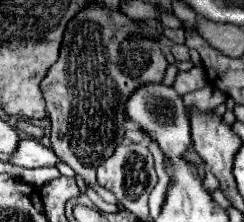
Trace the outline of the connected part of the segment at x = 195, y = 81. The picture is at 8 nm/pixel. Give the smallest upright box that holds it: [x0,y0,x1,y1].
[173,66,207,94]

